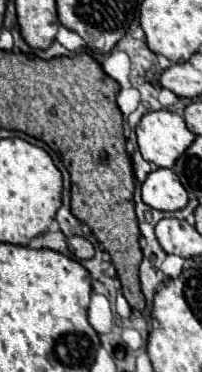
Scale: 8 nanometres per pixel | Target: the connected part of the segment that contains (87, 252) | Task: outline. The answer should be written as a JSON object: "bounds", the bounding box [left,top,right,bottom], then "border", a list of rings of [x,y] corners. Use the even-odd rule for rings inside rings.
{"bounds":[68,237,94,259],"border":[[[70,237],[68,239],[68,249],[78,257],[78,259],[90,259],[94,257],[94,247],[86,237]]]}

